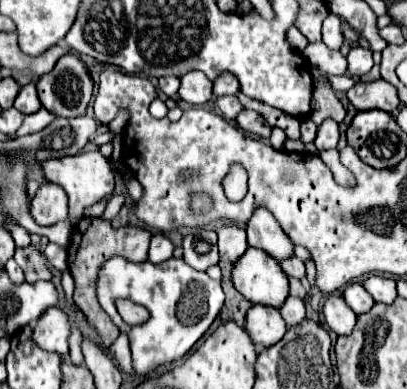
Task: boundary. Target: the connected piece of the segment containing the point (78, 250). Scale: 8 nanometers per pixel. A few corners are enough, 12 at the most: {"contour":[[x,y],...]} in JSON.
{"contour":[[84,218],[72,232],[74,302],[108,348],[120,336],[96,296],[112,256],[146,262],[152,234]]}

